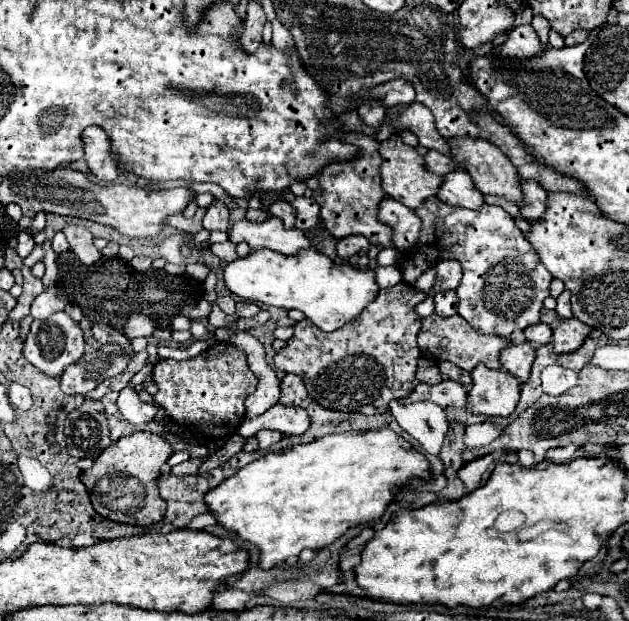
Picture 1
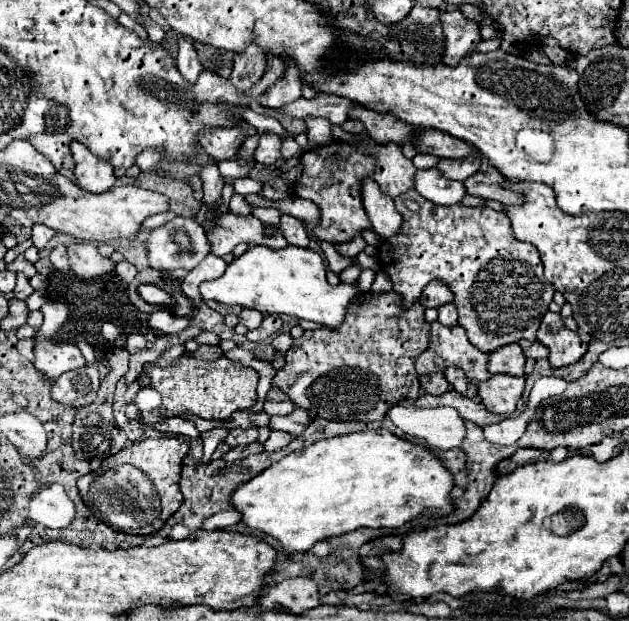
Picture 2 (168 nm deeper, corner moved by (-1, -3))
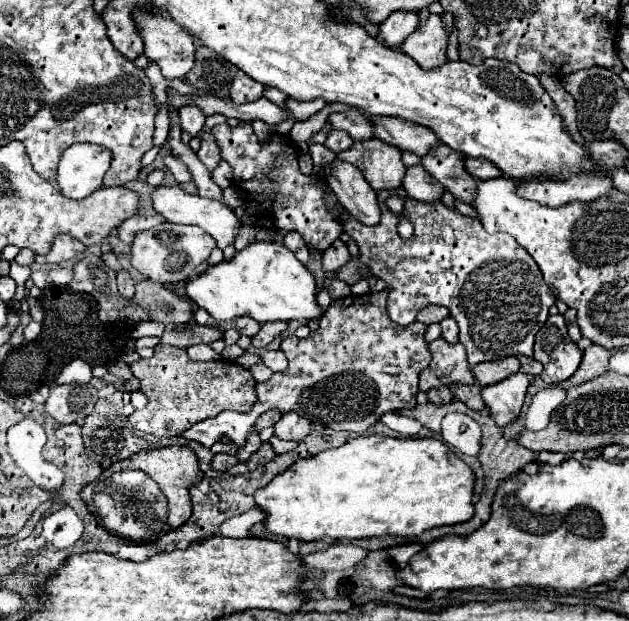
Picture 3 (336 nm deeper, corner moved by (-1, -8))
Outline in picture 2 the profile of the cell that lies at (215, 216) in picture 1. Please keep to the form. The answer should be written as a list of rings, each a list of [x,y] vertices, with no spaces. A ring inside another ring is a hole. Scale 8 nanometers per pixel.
[[[209,161],[209,165],[205,165],[199,175],[203,181],[203,203],[213,203],[221,199],[221,189],[225,181],[217,169],[217,161]]]

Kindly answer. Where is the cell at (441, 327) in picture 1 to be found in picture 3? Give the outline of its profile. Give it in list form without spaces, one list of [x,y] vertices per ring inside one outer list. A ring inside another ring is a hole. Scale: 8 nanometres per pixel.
[[[437,338],[429,344],[433,354],[431,364],[419,374],[419,388],[427,392],[429,388],[437,388],[441,384],[461,382],[461,384],[475,384],[475,376],[465,356],[465,348],[461,342],[449,344],[443,338]]]

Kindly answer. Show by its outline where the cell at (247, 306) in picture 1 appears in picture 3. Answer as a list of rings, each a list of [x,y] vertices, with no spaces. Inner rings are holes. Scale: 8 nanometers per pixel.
[[[243,316],[243,318],[237,318],[237,330],[241,332],[241,334],[245,334],[245,336],[255,336],[257,332],[259,332],[259,328],[261,328],[261,324],[259,322],[255,322],[255,320],[251,320],[251,318],[247,318],[247,316]]]

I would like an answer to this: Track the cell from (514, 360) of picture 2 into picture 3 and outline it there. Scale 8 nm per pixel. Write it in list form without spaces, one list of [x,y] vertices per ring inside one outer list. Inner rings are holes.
[[[507,356],[507,358],[481,362],[481,364],[473,366],[473,376],[475,376],[475,380],[479,380],[481,386],[489,386],[489,384],[501,382],[501,380],[509,378],[511,374],[519,372],[519,368],[521,368],[519,358],[517,356]]]

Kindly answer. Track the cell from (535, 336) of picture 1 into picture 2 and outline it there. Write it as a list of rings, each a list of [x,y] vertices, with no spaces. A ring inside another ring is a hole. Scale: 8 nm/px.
[[[521,341],[519,343],[521,345],[521,349],[523,349],[523,353],[525,353],[525,357],[527,359],[535,359],[535,361],[539,361],[539,359],[545,359],[547,357],[547,347],[545,345],[539,345],[537,341]]]

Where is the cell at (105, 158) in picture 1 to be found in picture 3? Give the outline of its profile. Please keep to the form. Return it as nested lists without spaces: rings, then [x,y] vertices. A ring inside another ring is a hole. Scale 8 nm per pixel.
[[[91,144],[69,146],[59,162],[57,182],[67,198],[81,200],[103,188],[103,176],[109,170],[111,154],[107,148]]]

